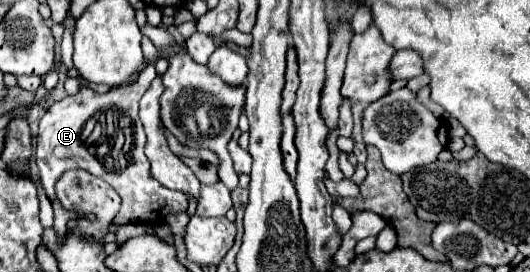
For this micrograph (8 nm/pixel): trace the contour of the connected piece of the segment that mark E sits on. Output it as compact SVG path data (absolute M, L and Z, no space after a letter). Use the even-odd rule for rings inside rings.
M146 36L141 41L144 56L150 60L141 77L129 87L117 87L105 95L99 95L91 89L81 89L73 97L65 97L59 103L53 103L45 117L39 123L37 135L37 167L41 173L43 189L55 209L63 209L55 197L57 179L69 169L85 169L95 177L107 181L121 197L121 209L115 215L115 225L127 223L161 223L155 219L167 217L171 213L181 213L187 209L183 193L163 189L149 173L147 157L143 157L143 125L139 121L139 99L157 77L155 69L158 51ZM95 159L99 165L95 165Z

